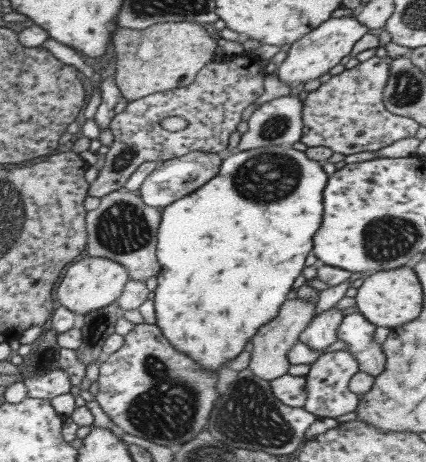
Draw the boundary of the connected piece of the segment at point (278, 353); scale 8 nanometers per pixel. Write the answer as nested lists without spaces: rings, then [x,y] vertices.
[[[289,296],[279,307],[278,313],[265,323],[251,337],[252,350],[249,351],[247,368],[260,379],[269,382],[271,379],[286,374],[289,363],[286,357],[288,350],[298,341],[298,336],[311,320],[316,299],[296,299]]]

